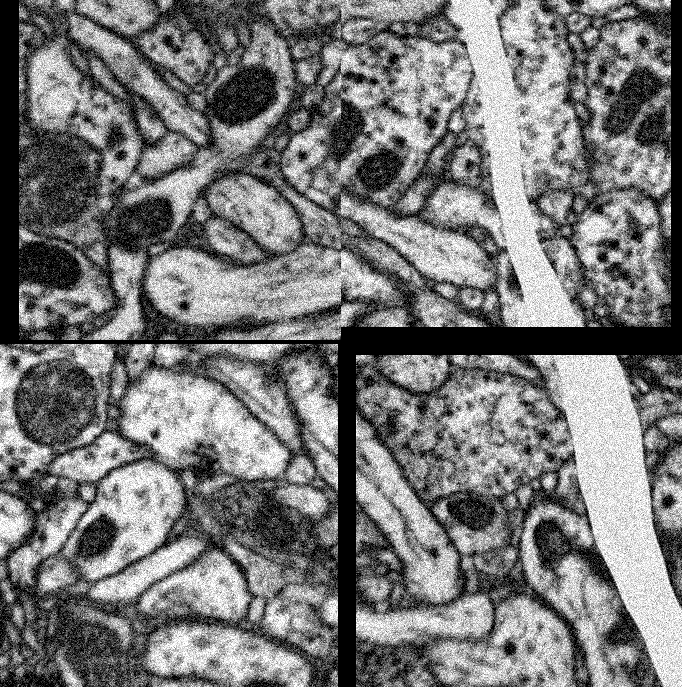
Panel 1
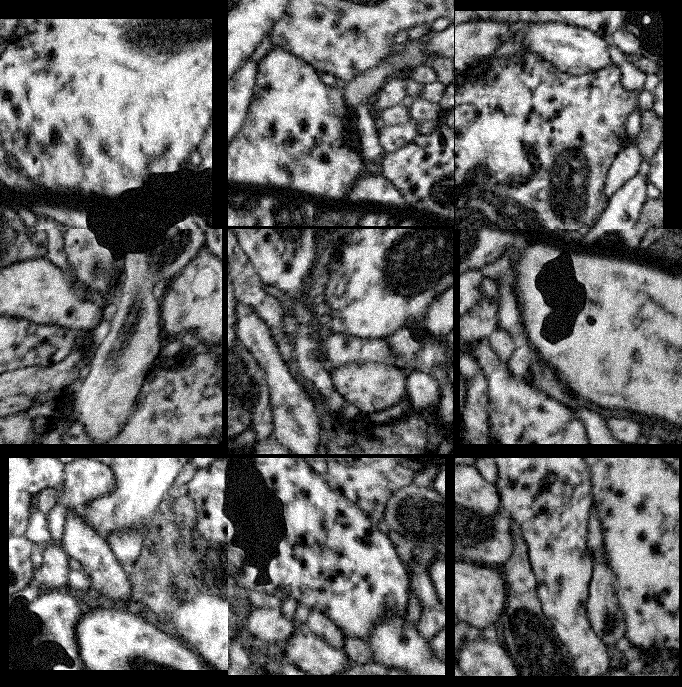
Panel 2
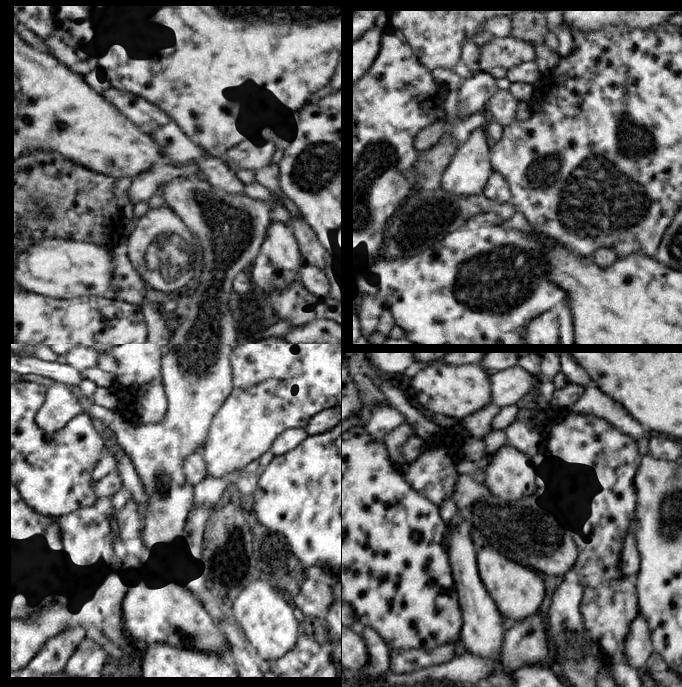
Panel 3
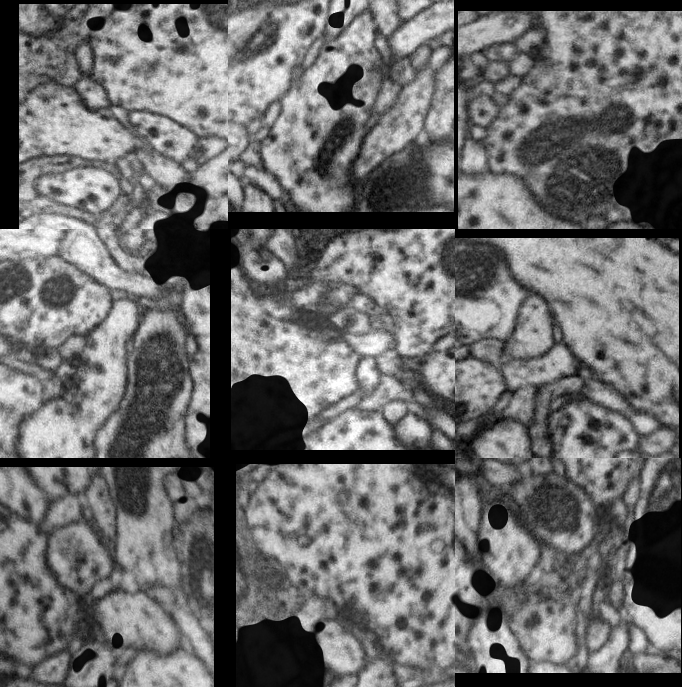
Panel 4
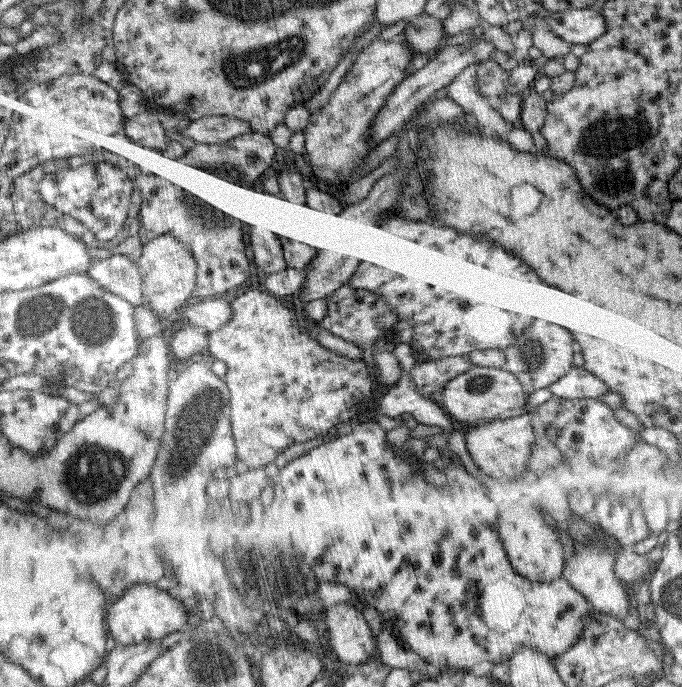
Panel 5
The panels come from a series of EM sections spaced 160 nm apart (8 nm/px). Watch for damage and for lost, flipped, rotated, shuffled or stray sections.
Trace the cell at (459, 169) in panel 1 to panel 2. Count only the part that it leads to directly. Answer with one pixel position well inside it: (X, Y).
(515, 163)

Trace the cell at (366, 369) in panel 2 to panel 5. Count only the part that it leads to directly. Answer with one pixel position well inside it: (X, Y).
(481, 395)

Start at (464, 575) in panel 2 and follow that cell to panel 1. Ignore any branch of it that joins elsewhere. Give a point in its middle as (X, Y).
(530, 647)

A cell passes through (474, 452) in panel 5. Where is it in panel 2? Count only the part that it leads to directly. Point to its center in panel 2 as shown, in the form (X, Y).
(462, 485)

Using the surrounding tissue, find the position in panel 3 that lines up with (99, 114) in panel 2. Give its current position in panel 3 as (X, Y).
(206, 50)

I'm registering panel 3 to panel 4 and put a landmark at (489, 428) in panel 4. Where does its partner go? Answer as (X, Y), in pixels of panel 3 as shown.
(485, 432)

